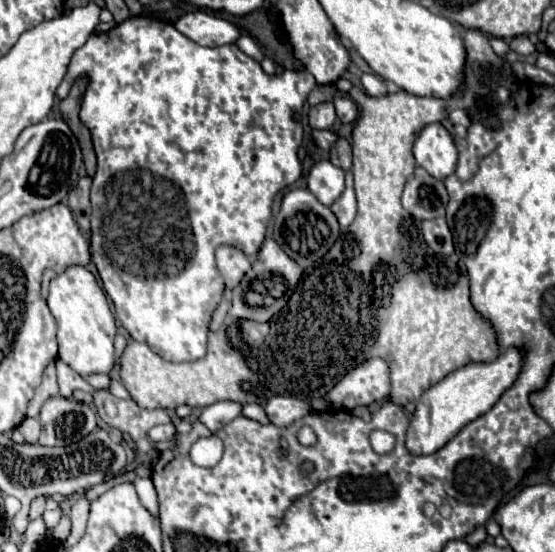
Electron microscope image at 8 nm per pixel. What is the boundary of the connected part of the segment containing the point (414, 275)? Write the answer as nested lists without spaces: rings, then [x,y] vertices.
[[[353,86],[349,96],[359,104],[361,112],[359,112],[359,118],[353,126],[353,176],[355,176],[355,194],[357,194],[357,204],[359,204],[359,210],[357,210],[357,216],[355,220],[349,224],[347,230],[343,230],[343,234],[337,238],[337,242],[331,246],[331,250],[311,268],[307,270],[299,284],[297,284],[297,290],[293,292],[293,296],[289,298],[287,306],[277,314],[273,316],[269,322],[251,322],[251,320],[237,320],[237,318],[231,318],[227,316],[225,322],[221,324],[219,330],[211,330],[209,332],[209,348],[207,348],[207,356],[197,360],[197,362],[181,362],[181,364],[175,364],[175,362],[167,362],[163,360],[159,354],[151,352],[147,344],[143,342],[135,342],[135,340],[129,340],[123,354],[121,354],[121,362],[119,362],[119,376],[121,376],[121,382],[125,386],[125,390],[131,394],[131,398],[141,406],[141,408],[167,408],[167,410],[175,410],[179,404],[189,404],[191,408],[205,408],[209,404],[215,404],[217,400],[235,400],[235,402],[241,402],[241,404],[249,404],[249,402],[257,402],[261,406],[265,406],[267,398],[269,396],[295,396],[295,398],[303,398],[305,402],[311,402],[313,398],[325,398],[325,394],[351,370],[355,368],[359,362],[367,360],[367,358],[383,358],[389,362],[391,366],[391,400],[397,402],[397,404],[407,404],[407,400],[413,400],[417,402],[421,398],[421,394],[431,388],[433,384],[437,384],[439,380],[443,380],[449,372],[469,364],[469,362],[489,362],[489,360],[495,360],[499,354],[501,354],[501,346],[499,346],[499,340],[497,340],[497,332],[493,328],[493,324],[489,320],[485,320],[471,304],[469,300],[469,280],[465,274],[461,274],[457,268],[449,268],[445,266],[445,256],[441,254],[435,254],[425,242],[423,242],[423,234],[419,230],[419,222],[401,206],[401,192],[403,192],[403,186],[407,182],[407,178],[411,178],[413,170],[415,170],[415,158],[411,154],[411,148],[413,148],[413,142],[417,138],[417,134],[427,126],[427,124],[433,124],[433,122],[441,122],[445,116],[447,116],[447,110],[451,106],[451,100],[441,100],[441,98],[419,98],[419,96],[413,96],[409,92],[395,92],[395,94],[385,94],[385,96],[369,96],[365,90],[361,90],[359,86]]]

